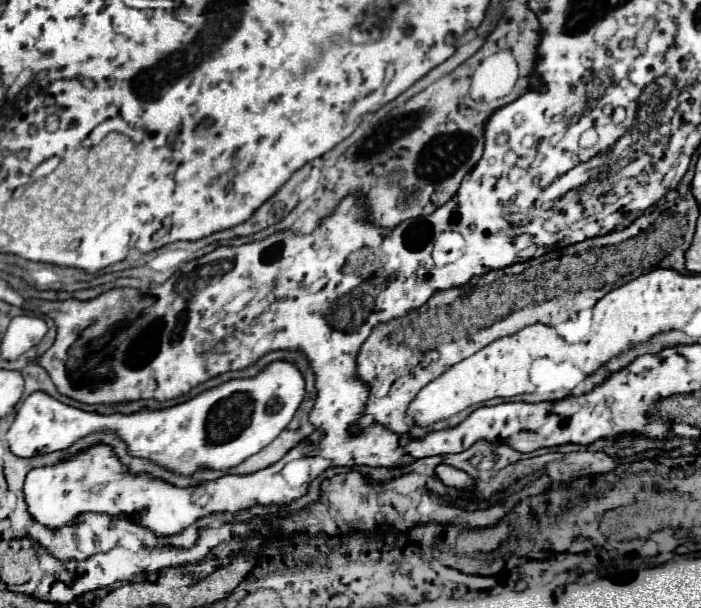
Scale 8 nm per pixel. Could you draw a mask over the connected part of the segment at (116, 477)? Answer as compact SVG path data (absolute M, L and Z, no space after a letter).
M97 443L87 449L81 449L75 455L61 459L55 465L31 469L25 479L25 501L29 505L31 517L51 529L71 525L73 517L79 515L81 511L99 511L109 515L125 513L129 519L149 527L157 535L173 535L189 527L195 519L203 515L211 515L215 511L233 513L237 509L251 507L255 503L285 505L301 497L308 490L310 482L301 486L292 486L285 481L281 473L281 469L293 459L299 457L293 457L293 449L291 449L277 463L259 469L255 473L223 475L219 479L201 481L193 487L183 489L149 473L131 473L115 455L111 445Z

